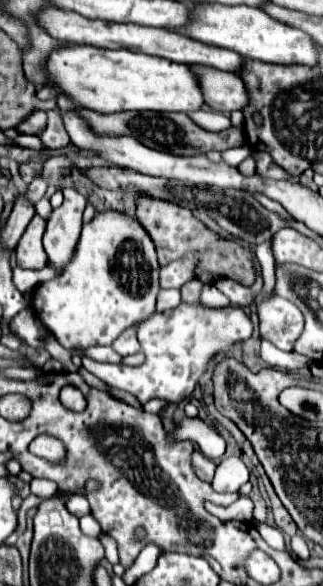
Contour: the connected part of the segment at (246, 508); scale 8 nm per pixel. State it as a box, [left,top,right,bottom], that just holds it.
[211,497,253,523]

